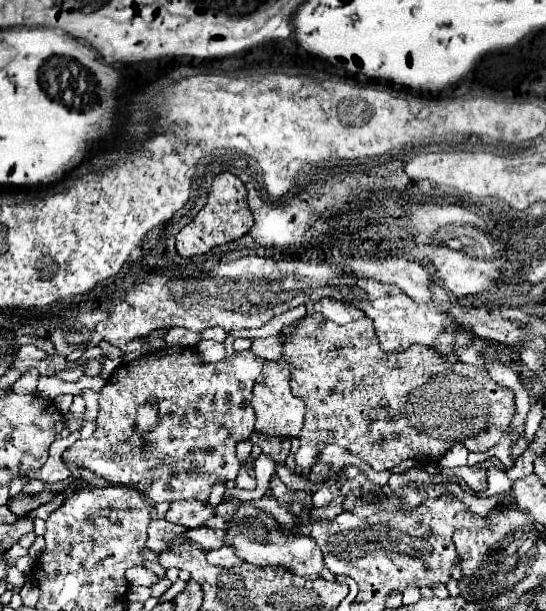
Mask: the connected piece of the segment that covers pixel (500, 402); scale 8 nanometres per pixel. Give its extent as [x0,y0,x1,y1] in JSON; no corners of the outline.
[283,312,515,472]

